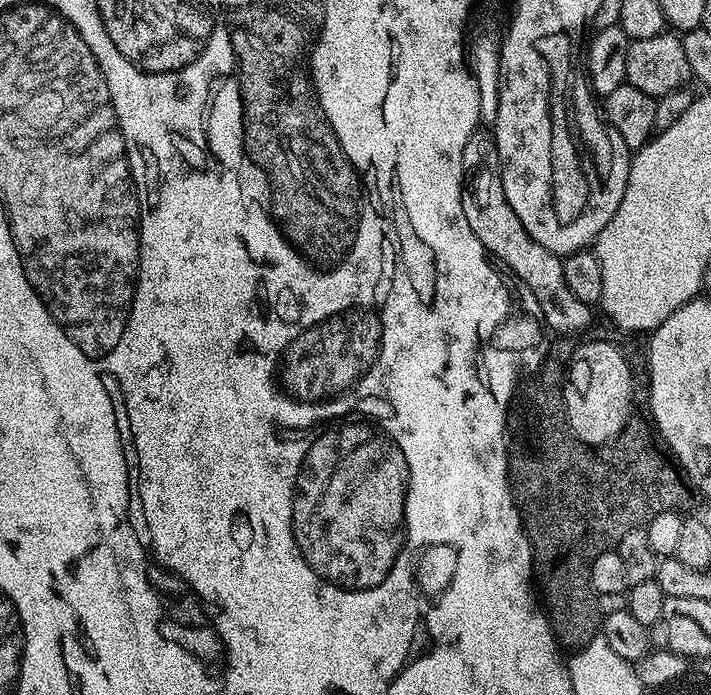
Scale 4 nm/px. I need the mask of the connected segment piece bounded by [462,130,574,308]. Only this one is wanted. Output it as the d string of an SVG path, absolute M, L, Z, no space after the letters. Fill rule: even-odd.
M491 131L473 132L464 151L462 214L466 214L466 222L470 222L470 230L474 230L474 238L478 238L481 248L485 248L493 261L501 265L504 263L525 284L523 287L534 294L540 308L558 304L572 306L574 294L570 294L570 288L566 286L563 259L546 250L542 242L534 242L534 238L526 234L526 226L518 222L518 214L514 214L514 210L510 210L510 202L506 202L499 167L495 135Z

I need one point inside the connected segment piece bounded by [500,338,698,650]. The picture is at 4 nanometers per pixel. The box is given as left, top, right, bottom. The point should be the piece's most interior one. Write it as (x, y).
(586, 465)

